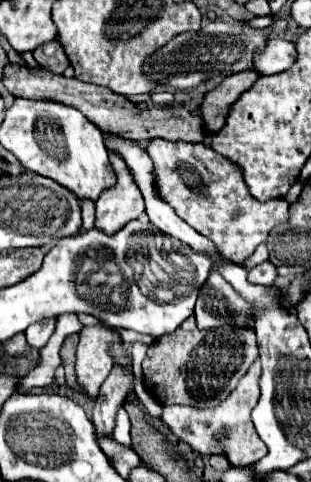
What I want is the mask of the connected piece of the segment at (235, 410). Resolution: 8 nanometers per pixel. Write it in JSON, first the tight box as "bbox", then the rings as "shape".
{"bbox":[161,360,269,466],"shape":[[[255,360],[247,374],[239,380],[237,388],[215,408],[193,408],[193,406],[163,406],[161,422],[183,442],[187,442],[199,454],[225,454],[233,466],[249,466],[261,460],[269,450],[265,442],[261,442],[253,422],[251,410],[261,396],[259,388],[261,378],[261,362]]]}

